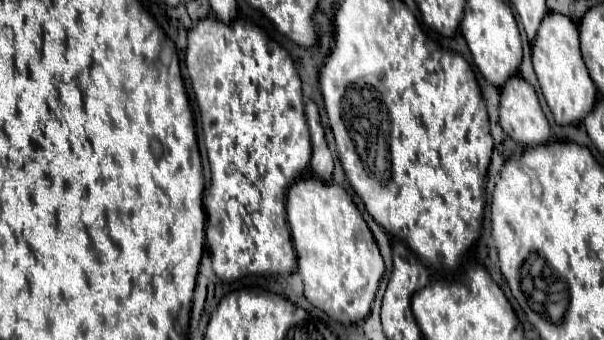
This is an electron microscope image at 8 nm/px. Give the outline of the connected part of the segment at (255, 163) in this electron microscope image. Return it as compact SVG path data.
M206 17L206 19L198 21L188 31L186 67L188 67L192 87L194 87L194 93L196 93L196 101L198 101L200 113L202 113L204 141L206 141L208 159L210 159L210 167L212 167L212 183L210 183L206 195L204 195L204 207L206 207L206 243L210 247L214 273L222 281L236 281L236 279L240 279L244 275L250 275L250 273L276 273L276 275L292 273L296 269L296 251L294 251L294 243L292 243L288 221L286 221L284 199L286 199L286 187L290 187L290 183L299 179L302 171L306 169L306 165L310 163L310 133L306 117L304 117L302 85L300 85L300 77L298 77L298 71L294 67L294 61L292 61L290 53L284 47L280 47L274 39L270 39L268 33L264 29L260 29L258 25L254 25L252 21L236 19L230 25L226 25L216 17Z

